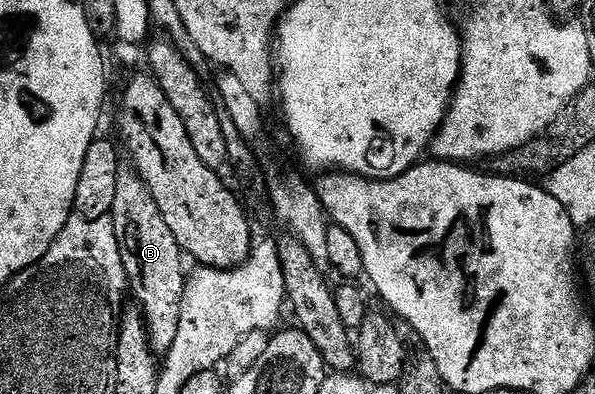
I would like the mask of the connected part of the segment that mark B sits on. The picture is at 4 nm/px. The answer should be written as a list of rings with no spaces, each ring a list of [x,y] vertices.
[[[124,163],[120,166],[118,191],[114,194],[114,207],[110,216],[118,235],[131,296],[136,296],[135,304],[144,315],[152,350],[157,358],[163,359],[177,338],[186,280],[185,258],[170,227],[166,227],[166,219],[162,219],[162,211],[158,211],[158,203],[154,203],[154,195],[150,195],[150,187],[146,187],[146,183],[140,178],[140,172],[131,164]]]

